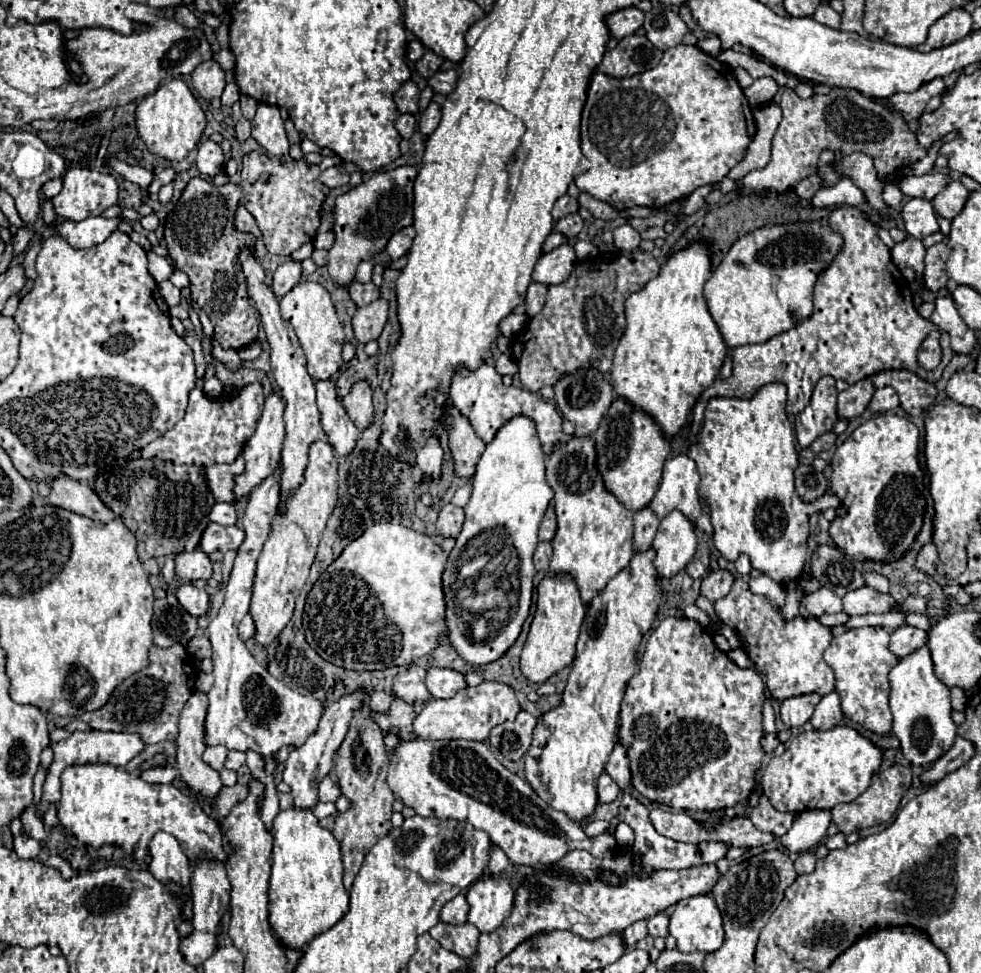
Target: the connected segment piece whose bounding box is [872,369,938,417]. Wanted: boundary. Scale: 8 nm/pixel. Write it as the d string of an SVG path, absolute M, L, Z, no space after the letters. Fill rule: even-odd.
M882 371L878 375L872 377L874 387L884 387L884 385L892 385L900 397L900 405L902 409L916 417L922 415L936 399L938 391L932 383L924 381L922 377L918 377L912 371Z

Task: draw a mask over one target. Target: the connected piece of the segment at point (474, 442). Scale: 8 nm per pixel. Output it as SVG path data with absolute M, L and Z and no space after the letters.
M464 415L452 417L448 431L448 447L454 457L454 467L460 477L468 477L474 473L474 467L484 451L484 441L474 433L470 421Z

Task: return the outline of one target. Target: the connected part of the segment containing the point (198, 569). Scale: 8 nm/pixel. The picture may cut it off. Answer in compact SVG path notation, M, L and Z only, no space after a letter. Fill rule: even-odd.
M182 551L174 557L176 563L176 575L182 581L196 581L196 579L208 579L212 575L212 563L206 553L202 551Z

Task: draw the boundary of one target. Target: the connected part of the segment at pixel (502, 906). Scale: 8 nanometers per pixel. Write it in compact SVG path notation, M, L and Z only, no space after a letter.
M492 875L488 879L478 879L468 889L466 899L470 905L468 923L476 925L484 933L498 929L510 915L514 891L504 877Z

